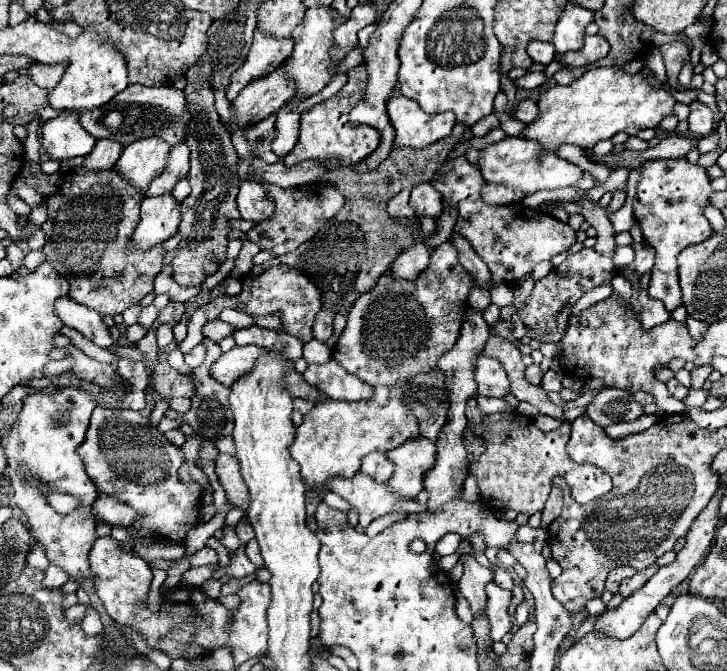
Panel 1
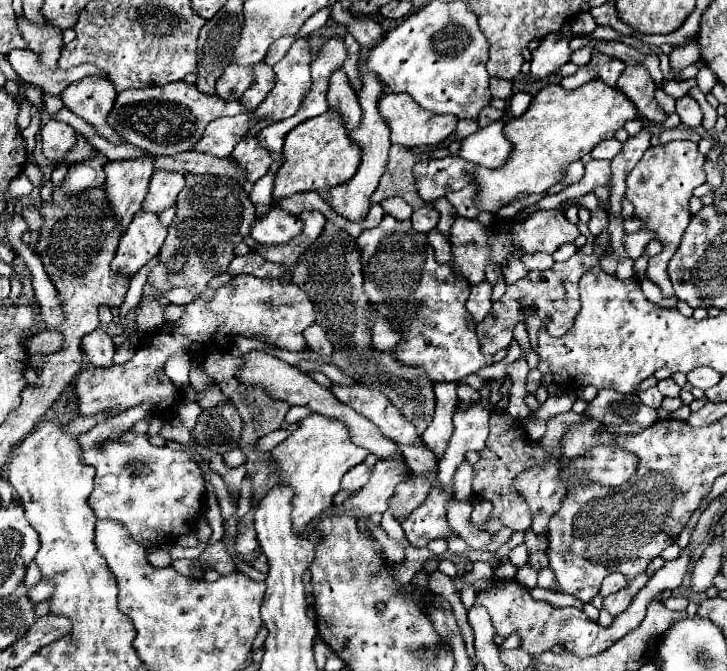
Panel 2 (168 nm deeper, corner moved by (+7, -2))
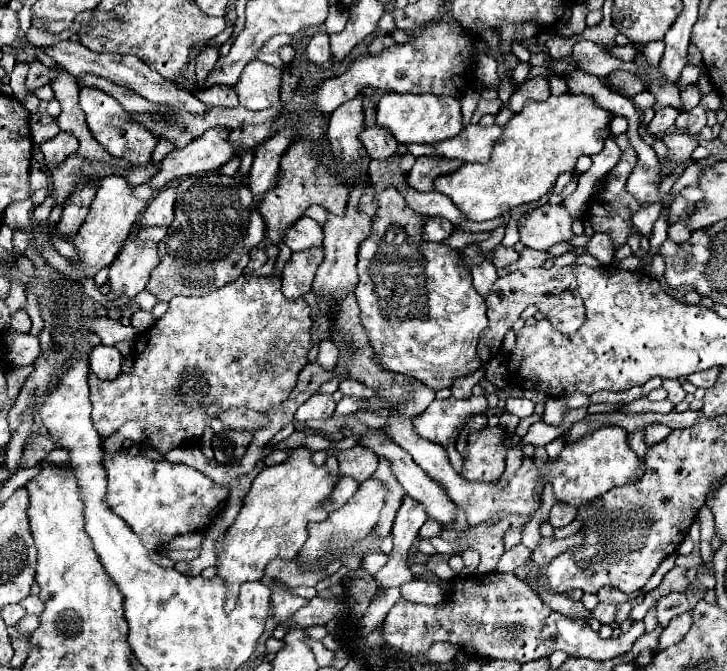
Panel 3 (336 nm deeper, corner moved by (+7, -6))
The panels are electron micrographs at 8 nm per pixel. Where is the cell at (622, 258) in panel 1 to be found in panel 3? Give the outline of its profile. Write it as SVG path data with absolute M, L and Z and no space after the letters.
M663 108L663 110L659 110L653 116L653 120L647 124L647 132L649 134L663 134L663 132L667 132L675 124L677 116L679 116L677 108Z

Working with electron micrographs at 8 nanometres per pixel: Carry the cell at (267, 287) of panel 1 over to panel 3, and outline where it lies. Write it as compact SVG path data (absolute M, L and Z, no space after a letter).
M239 276L235 282L215 290L215 292L209 292L207 296L201 296L201 298L185 298L185 296L175 296L171 302L169 302L169 310L157 320L157 324L151 328L151 330L145 330L141 334L137 334L135 338L135 360L133 360L133 366L131 366L131 372L121 372L121 376L117 376L115 380L99 380L97 376L91 376L89 374L89 390L91 390L91 404L93 404L93 414L91 414L91 420L93 420L93 426L95 430L99 432L99 436L107 438L111 434L115 434L127 420L137 420L143 430L145 430L145 436L147 436L147 442L157 448L159 452L169 452L173 450L175 446L181 446L181 444L191 444L195 440L199 440L199 436L203 434L203 428L205 424L209 424L209 416L207 416L207 406L211 402L217 402L219 404L219 412L227 410L229 406L247 406L251 410L257 410L257 412L265 412L269 408L273 408L273 404L281 404L281 400L285 400L285 396L289 396L289 392L293 390L293 384L297 382L297 372L301 372L301 368L307 364L307 352L313 348L313 342L311 342L311 316L309 316L309 304L303 300L303 298L297 298L297 300L289 300L281 294L281 280L275 278L275 276Z

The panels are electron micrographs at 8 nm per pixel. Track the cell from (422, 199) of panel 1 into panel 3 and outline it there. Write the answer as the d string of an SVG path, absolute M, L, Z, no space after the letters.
M427 218L423 224L423 238L431 242L443 242L453 232L453 224L445 218Z

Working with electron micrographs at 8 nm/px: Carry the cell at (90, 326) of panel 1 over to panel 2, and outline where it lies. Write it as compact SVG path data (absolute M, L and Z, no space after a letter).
M101 328L93 330L89 336L83 336L83 350L89 362L97 368L109 368L113 364L115 344L111 342L111 336L107 336Z

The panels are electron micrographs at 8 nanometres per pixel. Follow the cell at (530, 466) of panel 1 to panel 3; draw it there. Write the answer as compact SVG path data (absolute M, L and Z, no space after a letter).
M487 426L469 436L461 476L469 482L495 482L505 468L505 438L507 432L501 426Z

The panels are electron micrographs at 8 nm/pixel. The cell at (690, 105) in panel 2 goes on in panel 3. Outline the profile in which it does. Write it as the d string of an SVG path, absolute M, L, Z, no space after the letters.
M695 84L687 86L685 90L681 90L681 102L683 102L683 110L685 112L693 110L699 104L699 100L701 100L701 94L699 94L699 90L697 90Z

